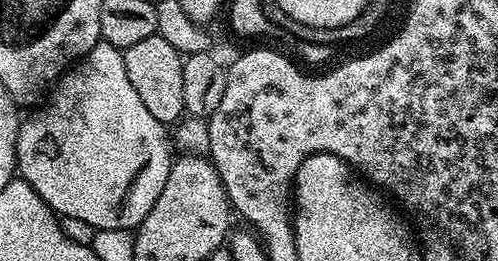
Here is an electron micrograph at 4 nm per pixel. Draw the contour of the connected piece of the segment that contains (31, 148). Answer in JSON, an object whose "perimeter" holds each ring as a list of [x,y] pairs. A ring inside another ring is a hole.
{"perimeter":[[[103,42],[96,44],[85,56],[80,57],[75,67],[65,72],[56,81],[47,100],[48,105],[45,108],[37,107],[35,109],[37,112],[29,120],[25,119],[21,123],[16,135],[16,167],[19,175],[52,207],[52,211],[56,213],[57,217],[78,218],[79,221],[89,223],[95,230],[135,230],[139,228],[140,223],[146,218],[146,214],[150,214],[154,202],[158,202],[158,194],[162,194],[162,186],[166,186],[166,178],[172,169],[174,148],[170,143],[169,129],[162,122],[158,122],[158,118],[154,118],[154,114],[150,114],[150,110],[146,110],[142,98],[138,98],[138,90],[134,90],[130,77],[126,74],[123,51]]]}

